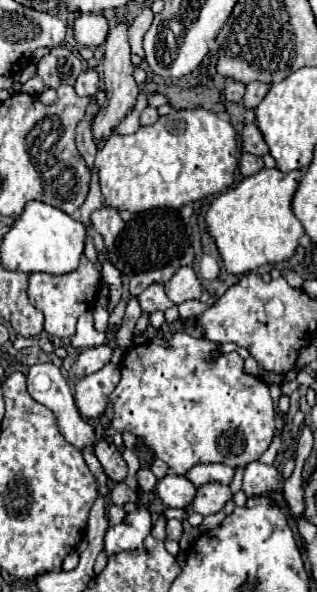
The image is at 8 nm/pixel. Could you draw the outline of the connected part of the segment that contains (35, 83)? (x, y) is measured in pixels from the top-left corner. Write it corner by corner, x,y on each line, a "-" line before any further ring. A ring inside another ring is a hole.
38,75
32,77
32,79
28,79
28,81
22,85
22,91
28,93
28,95
42,95
46,89
48,89
48,87
44,85
44,81
42,81

